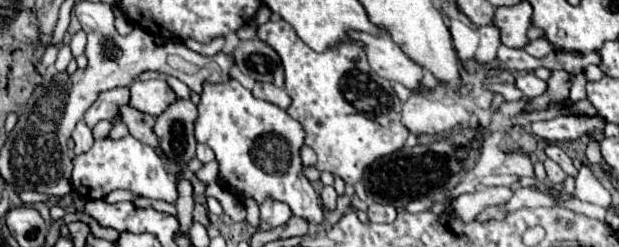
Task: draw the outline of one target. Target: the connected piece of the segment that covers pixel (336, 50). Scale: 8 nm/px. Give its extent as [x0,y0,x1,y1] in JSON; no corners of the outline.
[257,19,409,185]

